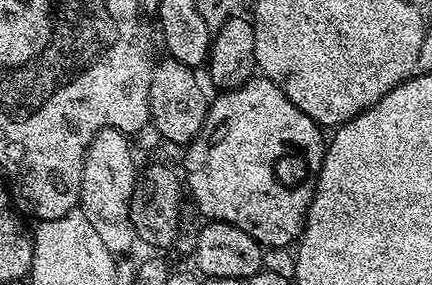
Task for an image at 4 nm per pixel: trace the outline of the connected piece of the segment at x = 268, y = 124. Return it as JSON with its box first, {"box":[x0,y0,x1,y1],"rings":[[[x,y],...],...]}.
{"box":[182,77,325,248],"rings":[[[253,77],[247,79],[241,87],[235,87],[233,91],[221,90],[217,95],[220,96],[217,99],[215,96],[208,104],[206,121],[202,125],[198,137],[194,137],[192,142],[187,144],[185,150],[188,152],[184,155],[182,175],[186,180],[187,194],[196,202],[196,207],[205,215],[203,217],[205,220],[238,225],[238,229],[246,229],[246,233],[250,233],[250,237],[254,237],[254,241],[258,241],[263,248],[287,248],[288,243],[295,244],[299,240],[300,233],[304,230],[304,219],[308,216],[308,206],[314,197],[318,173],[322,169],[324,160],[325,132],[320,124],[315,123],[310,117],[306,117],[306,113],[302,113],[302,109],[298,109],[298,105],[294,105],[294,101],[290,101],[290,97],[286,97],[286,93],[282,93],[282,89],[278,89],[278,85],[274,85],[272,79]]]}

